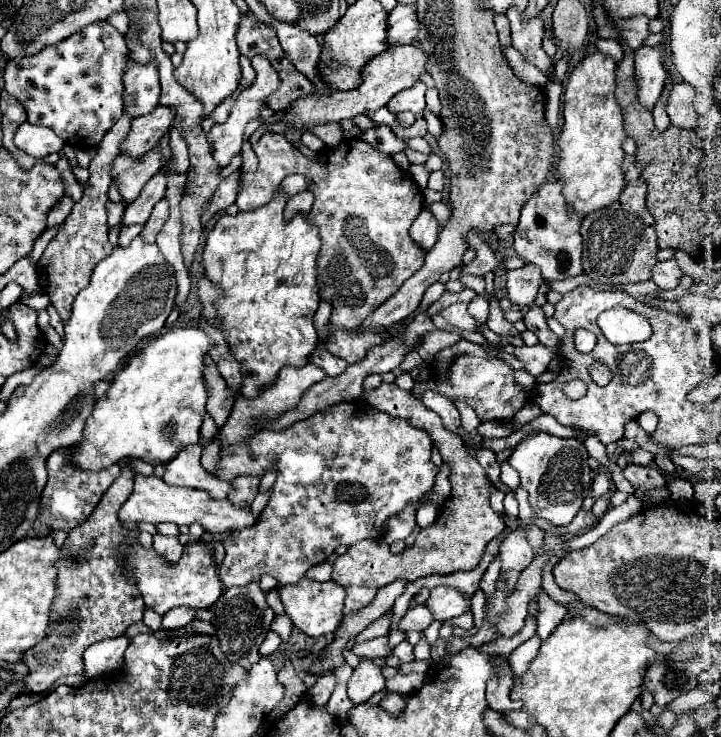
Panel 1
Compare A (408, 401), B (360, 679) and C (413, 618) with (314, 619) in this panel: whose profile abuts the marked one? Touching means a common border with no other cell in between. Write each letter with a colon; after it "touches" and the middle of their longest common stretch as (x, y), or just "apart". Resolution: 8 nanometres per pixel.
A: touches (345, 592)
B: apart
C: apart

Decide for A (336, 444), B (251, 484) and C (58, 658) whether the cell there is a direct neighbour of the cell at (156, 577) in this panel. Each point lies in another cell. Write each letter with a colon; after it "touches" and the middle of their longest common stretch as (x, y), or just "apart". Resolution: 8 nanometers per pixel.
A: touches (220, 578)
B: apart
C: touches (125, 575)

